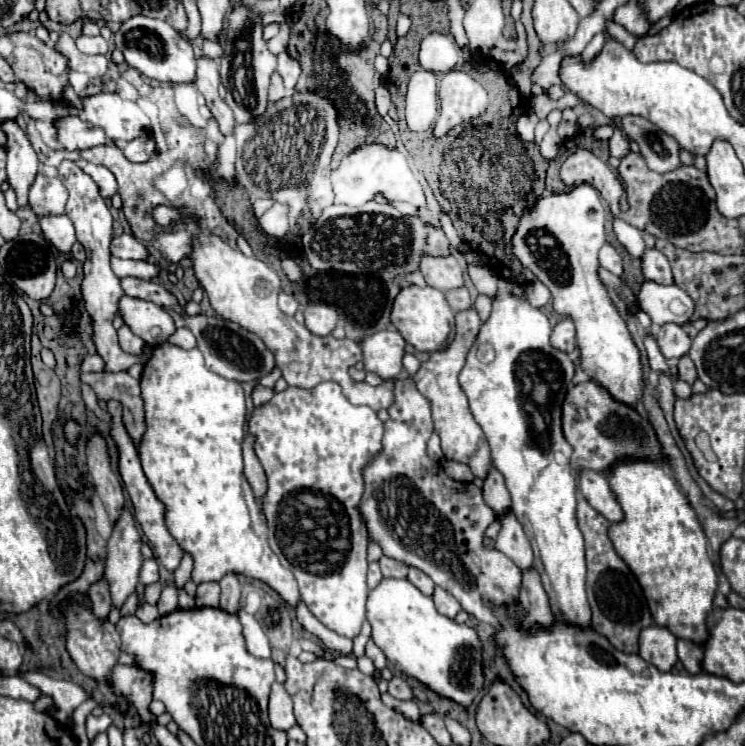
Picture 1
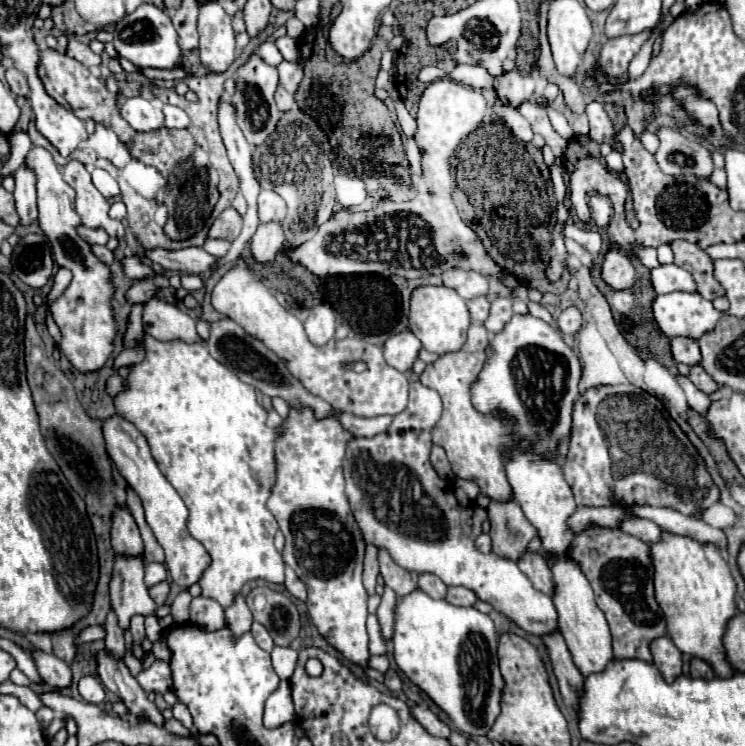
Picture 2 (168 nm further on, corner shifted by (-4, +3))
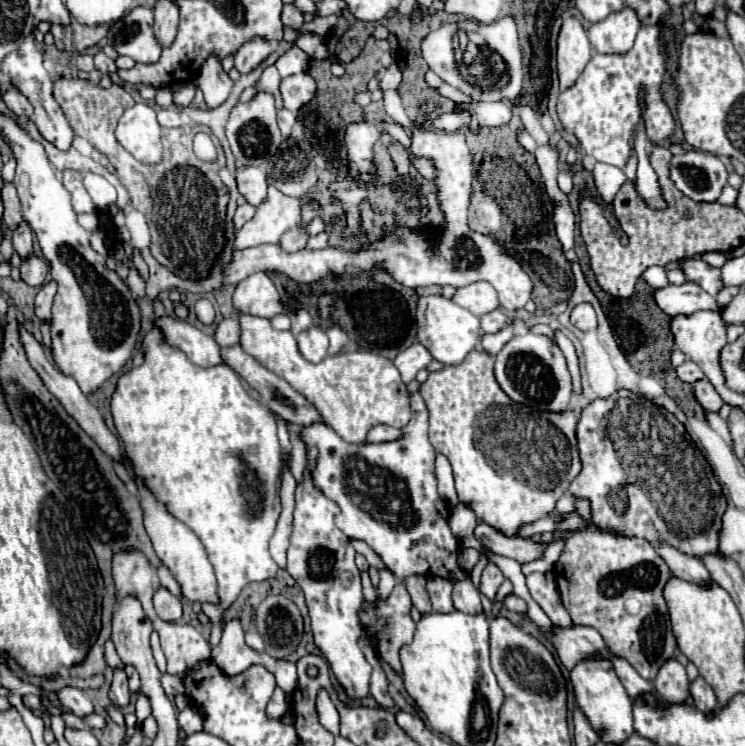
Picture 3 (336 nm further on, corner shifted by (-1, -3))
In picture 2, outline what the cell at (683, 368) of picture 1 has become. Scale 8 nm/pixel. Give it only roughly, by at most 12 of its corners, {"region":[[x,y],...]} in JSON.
{"region":[[700,365],[690,369],[690,381],[712,395],[720,389]]}

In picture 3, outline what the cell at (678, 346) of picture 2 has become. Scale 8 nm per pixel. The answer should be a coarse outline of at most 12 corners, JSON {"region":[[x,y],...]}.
{"region":[[683,361],[677,377],[685,383],[695,383],[703,377],[695,361]]}

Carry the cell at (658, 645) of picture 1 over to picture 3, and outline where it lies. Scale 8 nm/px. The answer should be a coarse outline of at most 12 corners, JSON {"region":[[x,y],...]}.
{"region":[[665,661],[655,677],[655,689],[669,703],[689,697],[685,667]]}

